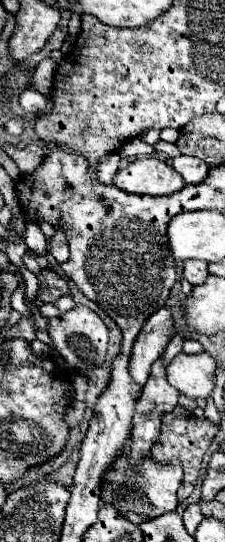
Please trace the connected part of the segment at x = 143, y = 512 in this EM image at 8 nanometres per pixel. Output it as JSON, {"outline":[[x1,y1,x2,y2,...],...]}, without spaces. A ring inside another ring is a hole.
{"outline":[[128,439,126,445,122,447,122,453,118,459,114,459,110,463,110,467,106,469,106,473,102,475,102,485,100,485,100,499,104,503,110,503,118,509,118,513,124,519,130,519,132,523,142,523,142,521,150,521,158,515,176,511,178,501,176,501,176,491,182,483,182,463,178,459,172,459,170,463,158,463,152,453,148,453,138,467,130,467,128,465,128,455,130,455,130,445,132,441]]}

